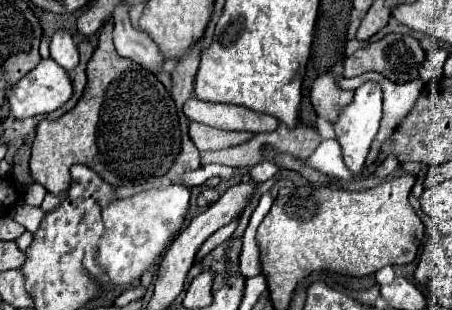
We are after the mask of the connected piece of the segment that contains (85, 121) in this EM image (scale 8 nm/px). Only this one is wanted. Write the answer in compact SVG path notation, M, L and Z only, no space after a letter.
M106 22L100 30L98 48L94 50L88 64L88 84L80 102L52 122L40 122L32 144L30 172L32 178L42 184L48 192L60 194L70 188L70 166L84 164L96 170L108 184L128 186L134 182L146 182L148 178L164 176L180 152L180 126L176 106L168 90L156 80L152 72L146 72L140 64L120 58L112 44L112 22Z

